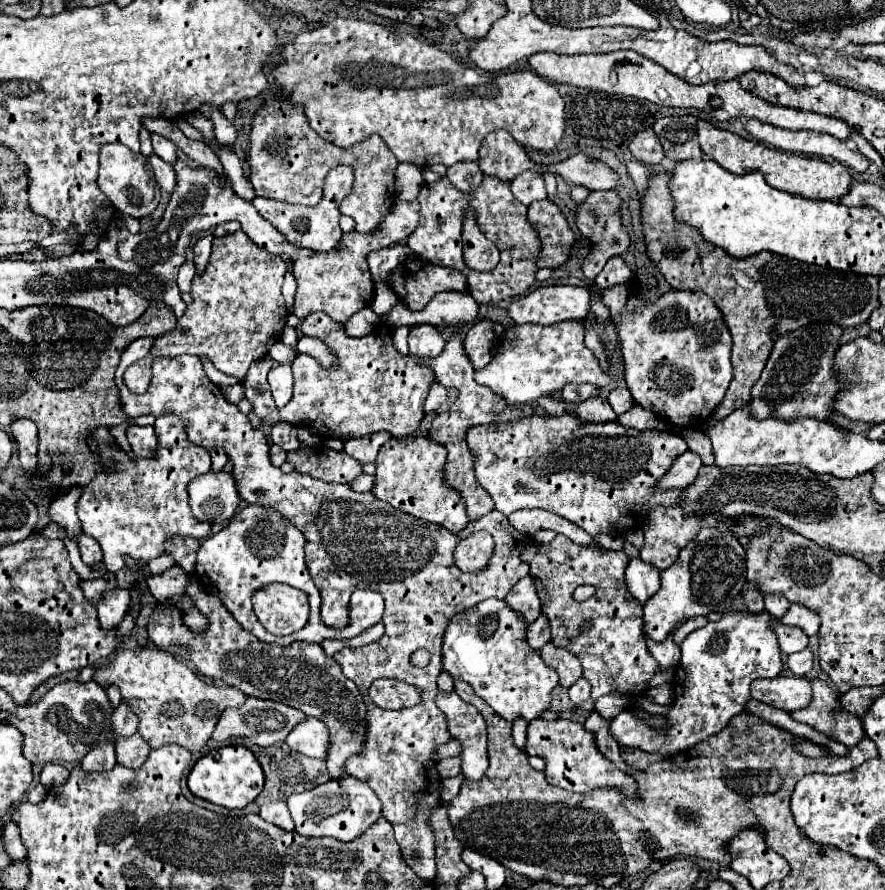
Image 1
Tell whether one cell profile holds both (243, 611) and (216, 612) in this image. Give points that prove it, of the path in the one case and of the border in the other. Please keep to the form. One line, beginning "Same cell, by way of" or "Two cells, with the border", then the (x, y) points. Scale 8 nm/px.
Two cells, with the border (194, 573), (199, 579), (201, 586), (208, 593), (215, 593), (221, 599), (223, 606), (227, 608), (245, 630), (254, 634), (261, 642), (286, 646)

